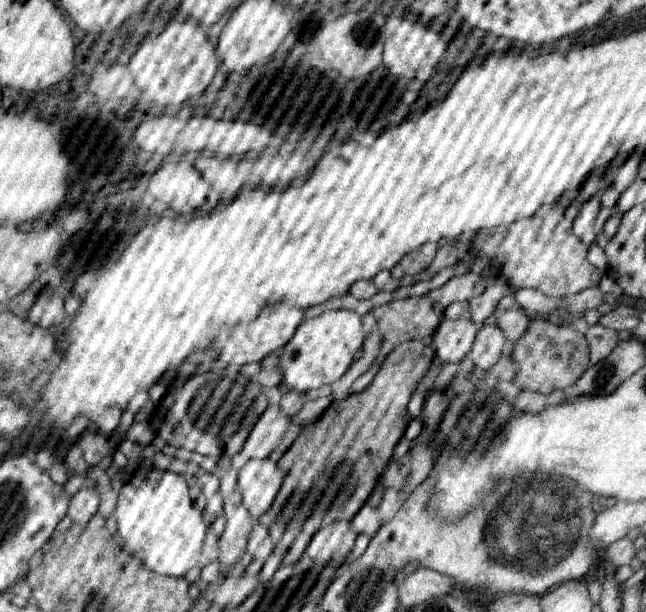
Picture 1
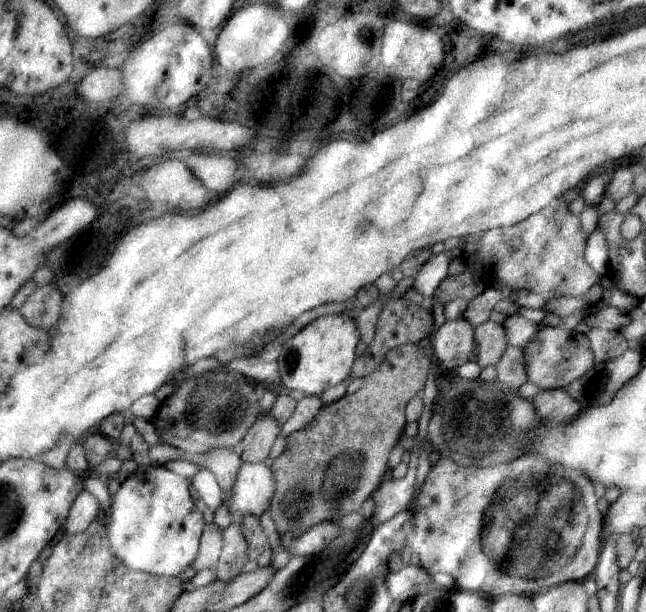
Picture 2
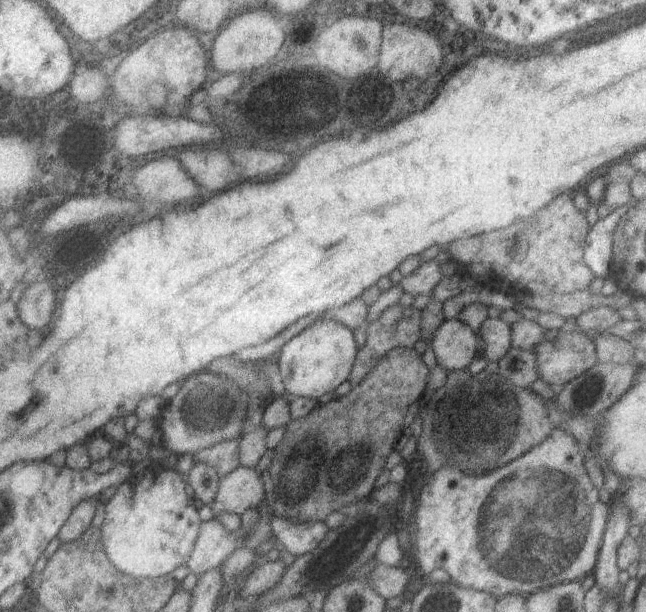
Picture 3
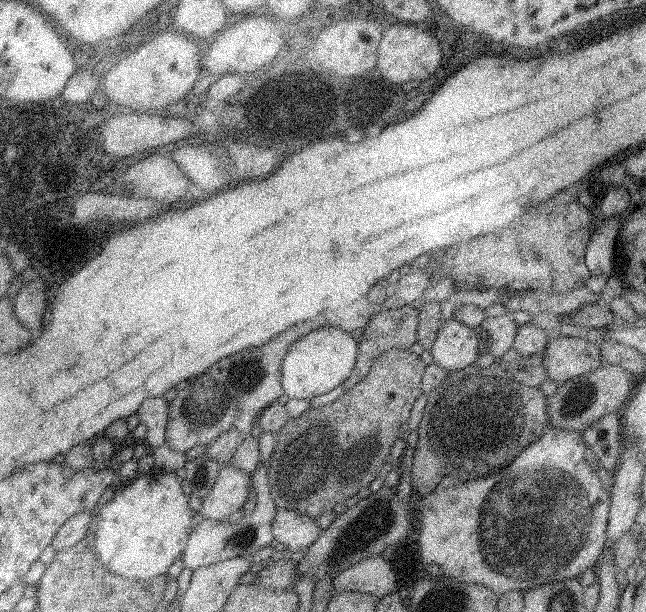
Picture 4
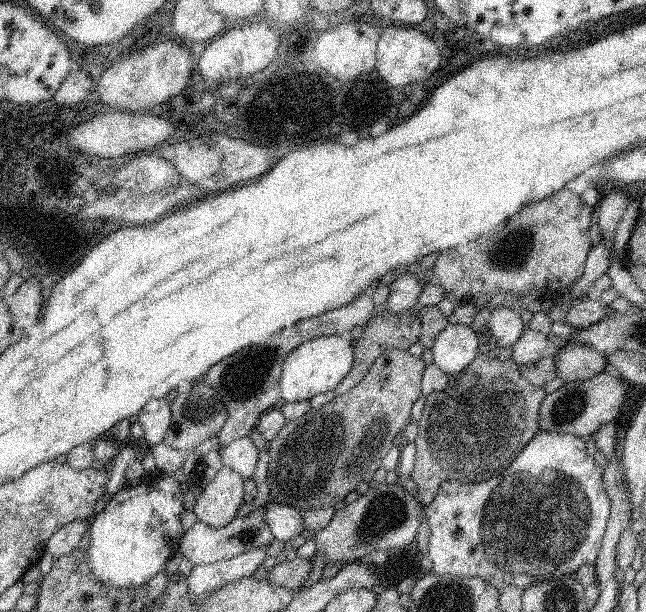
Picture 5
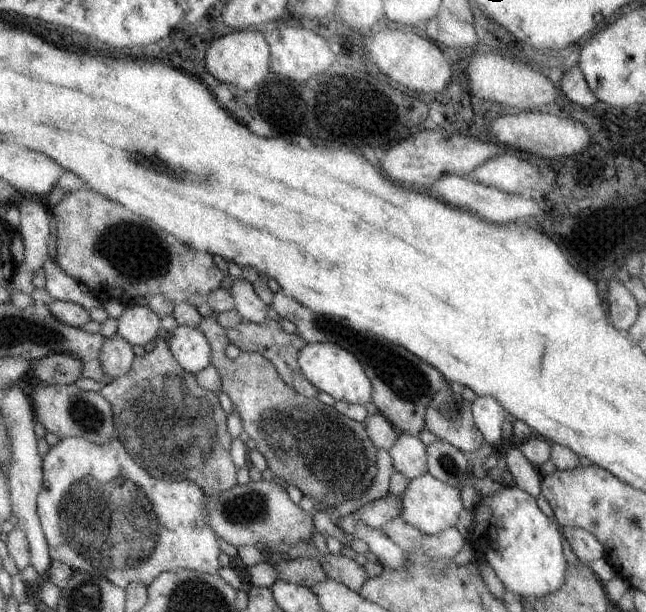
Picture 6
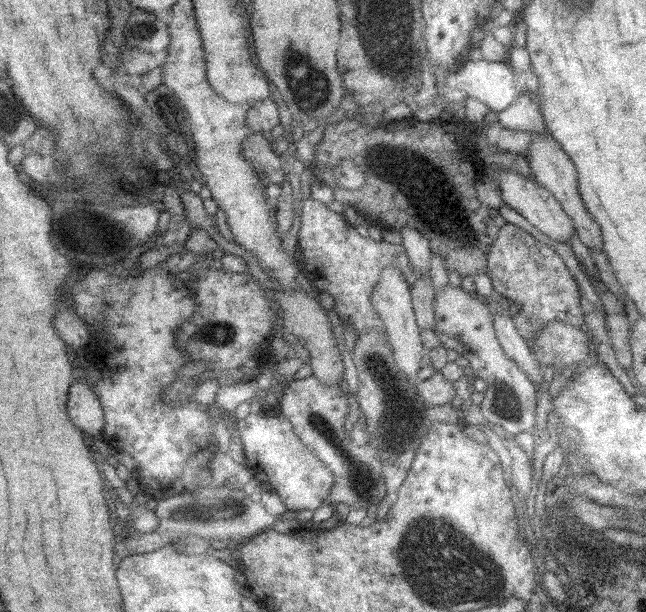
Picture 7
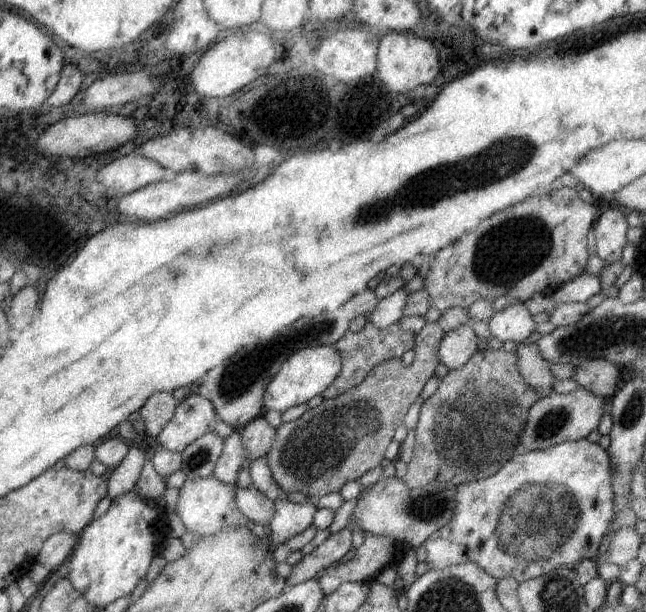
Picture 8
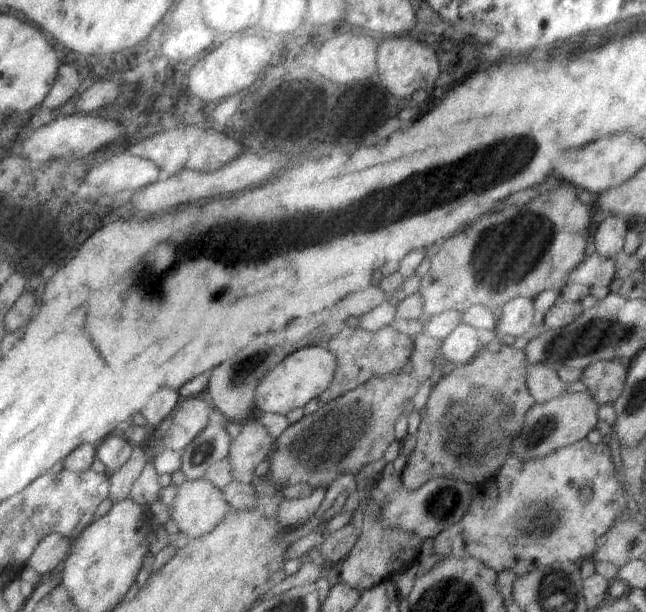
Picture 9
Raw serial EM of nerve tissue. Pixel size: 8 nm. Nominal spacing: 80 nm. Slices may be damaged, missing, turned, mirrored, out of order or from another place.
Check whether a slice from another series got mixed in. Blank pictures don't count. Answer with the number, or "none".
7

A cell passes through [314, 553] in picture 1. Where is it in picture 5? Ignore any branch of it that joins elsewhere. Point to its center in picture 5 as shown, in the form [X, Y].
[284, 521]

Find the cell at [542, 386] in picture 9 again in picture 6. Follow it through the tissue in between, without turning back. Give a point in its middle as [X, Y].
[116, 356]

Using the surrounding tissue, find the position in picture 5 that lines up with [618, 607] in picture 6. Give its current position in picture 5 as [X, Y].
[27, 607]

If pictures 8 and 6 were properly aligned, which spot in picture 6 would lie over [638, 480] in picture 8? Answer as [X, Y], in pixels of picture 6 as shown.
[7, 480]

